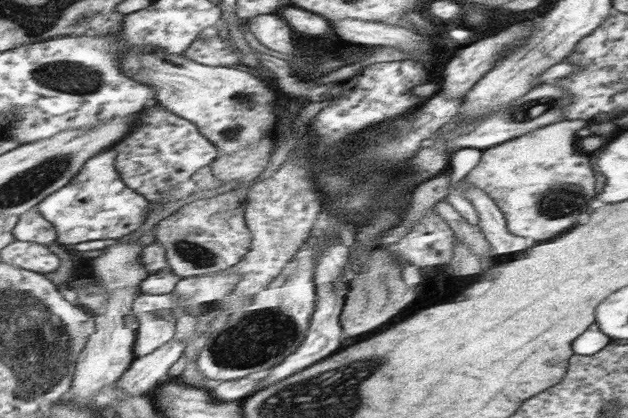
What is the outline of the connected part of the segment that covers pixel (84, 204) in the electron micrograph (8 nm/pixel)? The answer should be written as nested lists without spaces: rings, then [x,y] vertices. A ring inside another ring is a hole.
[[[112,149],[90,159],[70,184],[40,203],[38,211],[56,226],[59,244],[72,249],[76,243],[122,239],[146,223],[151,201],[125,182],[117,168],[116,153]]]

